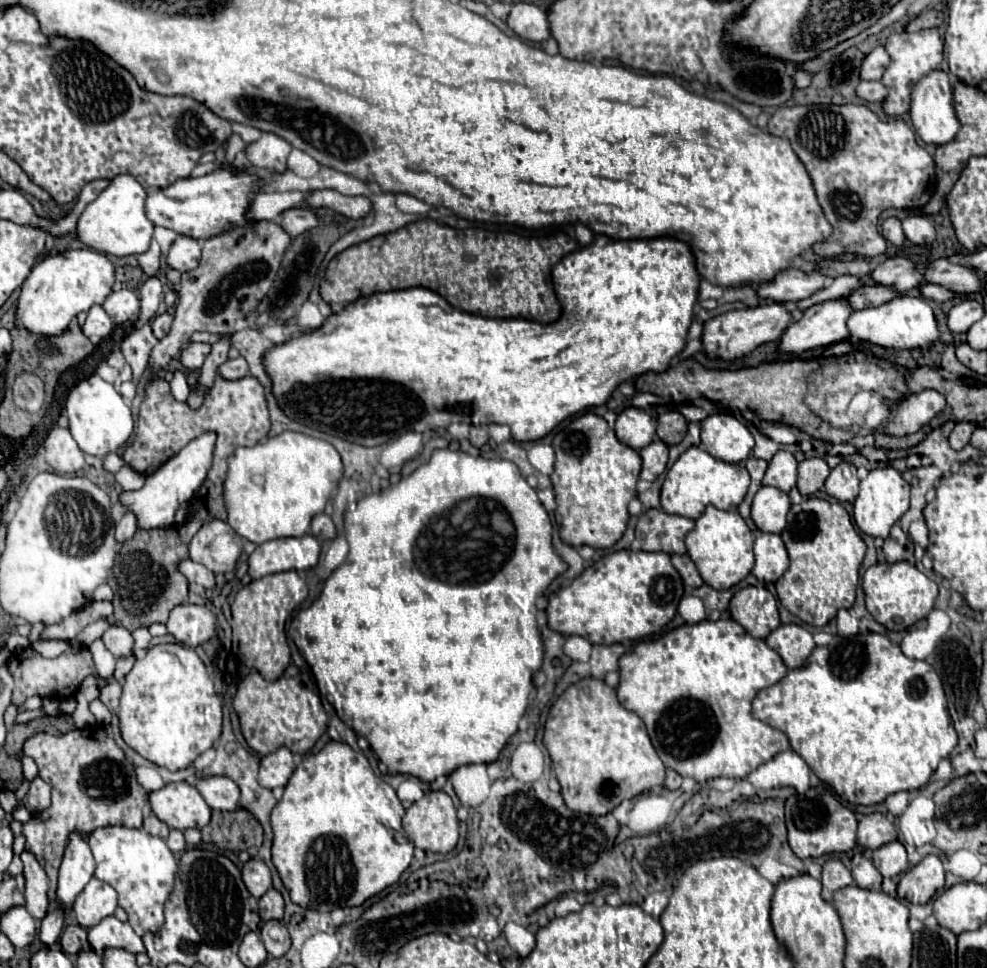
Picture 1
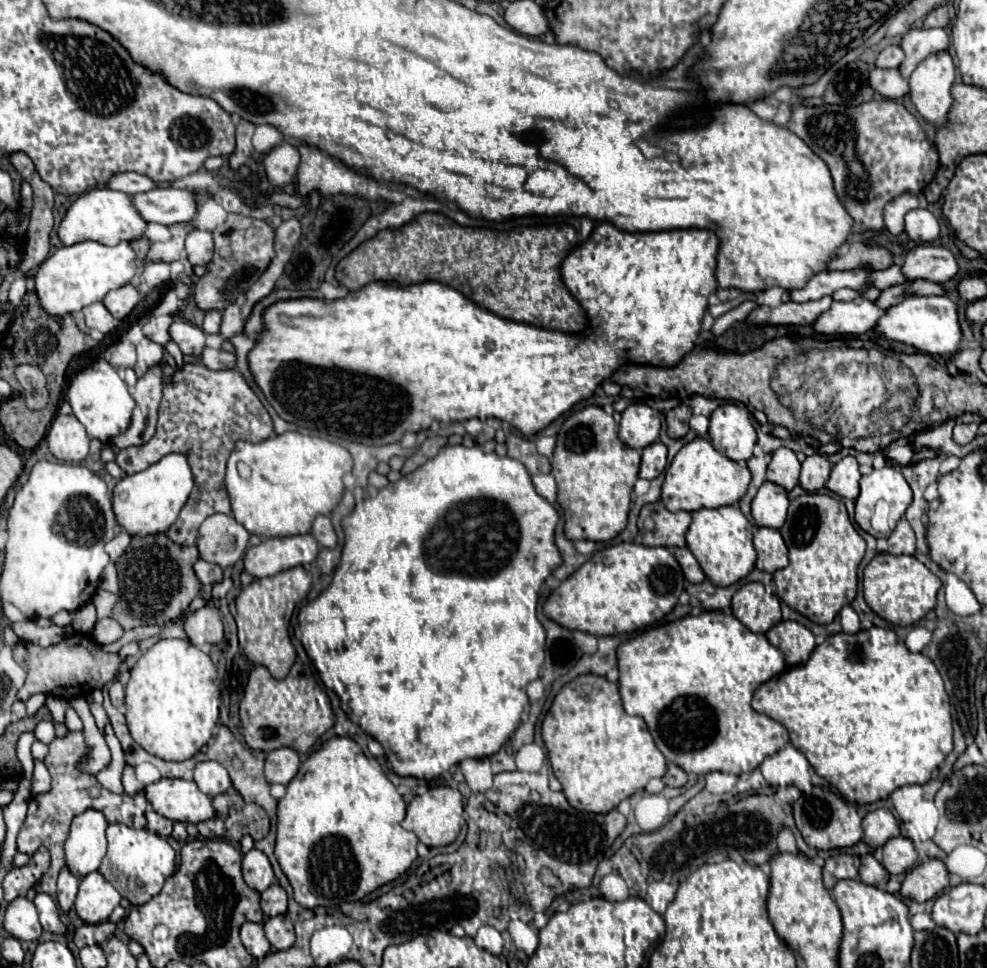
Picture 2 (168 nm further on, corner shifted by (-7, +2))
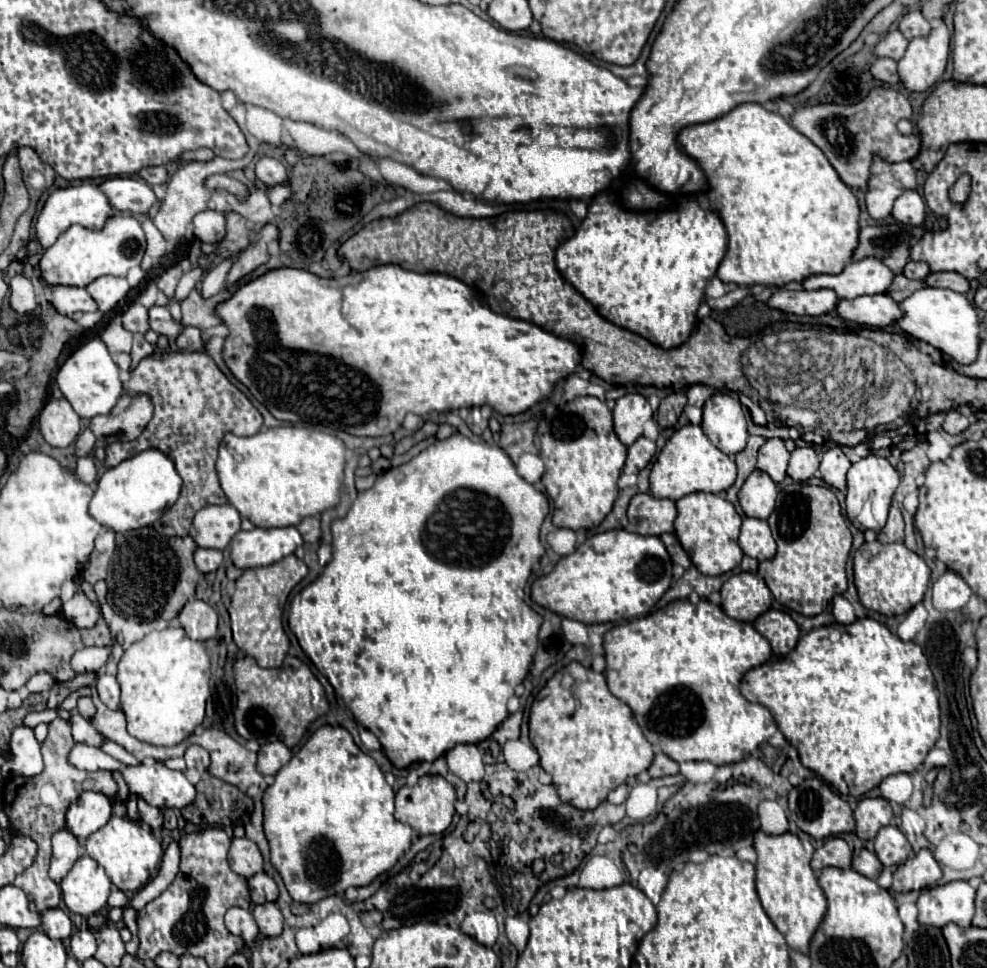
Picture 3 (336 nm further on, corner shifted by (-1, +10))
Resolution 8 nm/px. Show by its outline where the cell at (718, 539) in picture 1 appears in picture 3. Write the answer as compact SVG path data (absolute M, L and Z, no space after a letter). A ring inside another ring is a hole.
M692 493L678 499L676 507L678 507L678 517L674 521L676 537L702 575L722 575L740 565L744 557L738 545L742 517L724 495Z

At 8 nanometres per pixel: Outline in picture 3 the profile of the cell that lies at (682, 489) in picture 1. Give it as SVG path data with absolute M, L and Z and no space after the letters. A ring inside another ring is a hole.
M684 425L676 429L676 433L668 439L664 449L660 451L652 473L650 473L650 493L658 499L678 501L684 495L704 491L704 493L720 493L732 487L736 481L736 463L714 447L704 435L700 425Z

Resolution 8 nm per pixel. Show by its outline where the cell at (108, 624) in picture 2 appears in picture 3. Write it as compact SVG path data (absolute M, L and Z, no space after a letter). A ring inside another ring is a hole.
M82 593L74 595L70 601L64 603L64 615L68 621L72 621L76 627L94 627L100 619L100 611L96 605L92 605Z

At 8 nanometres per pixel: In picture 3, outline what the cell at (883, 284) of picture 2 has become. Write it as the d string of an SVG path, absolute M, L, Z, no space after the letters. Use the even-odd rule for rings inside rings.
M908 261L908 263L906 263L906 269L902 271L902 275L908 277L908 279L924 279L928 273L930 273L928 265L924 265L924 263L914 263L914 261Z

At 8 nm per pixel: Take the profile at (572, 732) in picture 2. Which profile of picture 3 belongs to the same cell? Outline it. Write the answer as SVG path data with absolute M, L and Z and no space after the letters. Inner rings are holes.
M576 661L570 663L568 669L558 671L536 695L530 709L530 741L540 755L540 767L552 775L552 783L558 789L562 801L578 809L596 809L602 801L606 801L606 795L612 789L646 771L654 759L652 745L646 741L642 729L634 721L632 709L610 693L606 677L602 673L586 669ZM566 671L574 677L570 689L562 685Z

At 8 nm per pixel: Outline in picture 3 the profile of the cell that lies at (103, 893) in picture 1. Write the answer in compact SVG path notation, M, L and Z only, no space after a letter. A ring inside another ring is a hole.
M82 855L60 883L62 899L72 913L82 917L96 915L104 909L112 883L104 869L88 855Z

